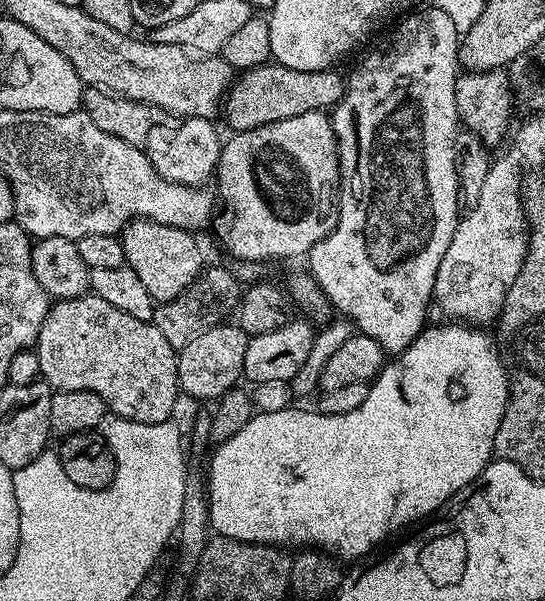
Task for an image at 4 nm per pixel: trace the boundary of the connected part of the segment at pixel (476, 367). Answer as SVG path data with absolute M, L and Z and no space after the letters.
M459 321L445 322L445 327L425 326L419 337L406 350L395 356L396 363L385 362L380 374L372 380L366 401L350 413L325 415L318 409L313 411L279 411L278 413L256 413L234 437L215 448L212 460L206 466L209 497L209 524L216 535L237 539L239 543L267 543L281 549L323 549L337 560L360 559L368 555L387 535L415 519L427 520L447 503L451 495L470 485L488 467L494 458L494 437L498 425L506 413L508 404L508 374L493 336L484 329L473 329Z

